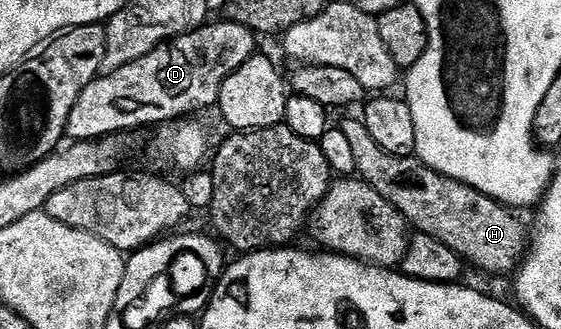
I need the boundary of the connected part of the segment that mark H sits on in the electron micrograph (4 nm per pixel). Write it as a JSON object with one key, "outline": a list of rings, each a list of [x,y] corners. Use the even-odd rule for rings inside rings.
{"outline":[[[357,117],[350,118],[341,123],[341,130],[352,144],[355,156],[355,168],[363,182],[367,182],[384,200],[388,200],[400,213],[404,215],[415,231],[426,233],[440,243],[444,243],[449,251],[457,253],[463,261],[476,266],[478,269],[490,274],[513,275],[520,267],[522,260],[528,252],[528,239],[532,232],[529,224],[535,223],[535,213],[529,207],[506,206],[502,202],[487,196],[474,186],[446,177],[432,168],[428,168],[417,157],[401,158],[395,154],[384,152],[376,140],[372,140],[372,132],[368,132],[365,122]]]}

